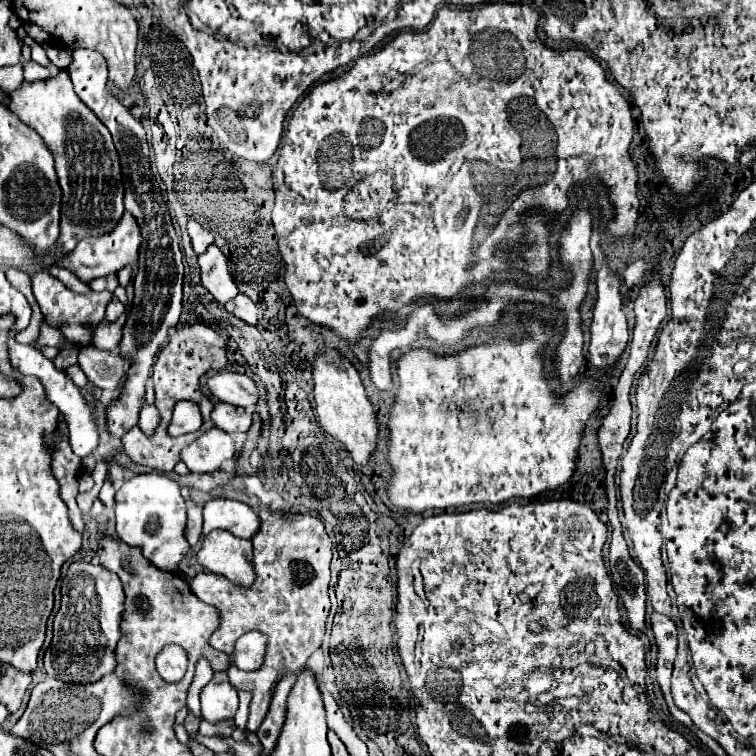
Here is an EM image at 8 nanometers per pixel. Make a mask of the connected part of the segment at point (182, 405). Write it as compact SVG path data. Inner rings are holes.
M179 400L173 412L173 420L169 424L169 434L171 436L181 436L189 432L197 432L203 424L199 406L191 400Z

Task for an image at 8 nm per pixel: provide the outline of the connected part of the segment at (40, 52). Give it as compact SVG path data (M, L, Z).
M26 35L26 37L22 40L22 43L31 47L31 57L34 61L41 64L42 66L48 66L50 64L45 50L29 35Z

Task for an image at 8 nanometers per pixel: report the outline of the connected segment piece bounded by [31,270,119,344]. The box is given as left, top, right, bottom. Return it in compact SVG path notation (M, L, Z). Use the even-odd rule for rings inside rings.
M48 270L35 272L31 283L33 296L35 296L35 300L37 300L37 304L39 304L41 312L43 312L43 320L47 324L57 326L75 344L91 342L91 330L103 320L106 306L113 298L113 293L111 292L119 286L117 274L107 274L107 276L101 276L101 278L91 282L91 288L97 290L97 292L90 290L86 294L79 294L65 288L62 282L49 274ZM101 290L109 291L101 292Z

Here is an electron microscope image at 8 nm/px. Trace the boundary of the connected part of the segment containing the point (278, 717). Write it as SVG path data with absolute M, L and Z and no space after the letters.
M283 676L281 682L275 686L269 714L263 720L261 728L257 730L257 738L264 749L268 751L272 751L275 748L277 738L284 724L287 697L291 691L291 686L295 684L295 678L297 676Z

